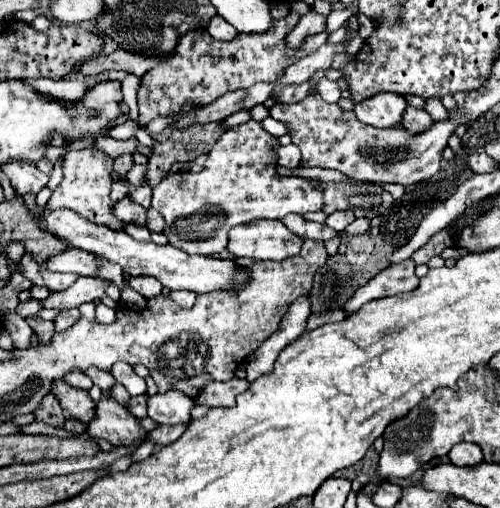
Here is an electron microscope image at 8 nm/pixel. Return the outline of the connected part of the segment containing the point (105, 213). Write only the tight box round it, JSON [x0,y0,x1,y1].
[49,147,123,229]

